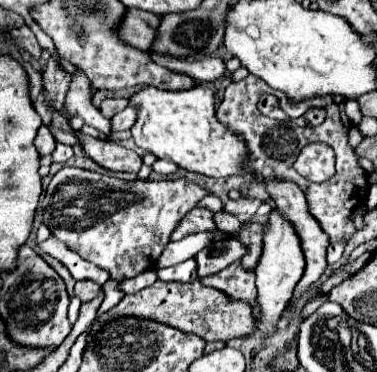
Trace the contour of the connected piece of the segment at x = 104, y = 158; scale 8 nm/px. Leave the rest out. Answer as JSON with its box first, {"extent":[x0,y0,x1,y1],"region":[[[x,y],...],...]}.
{"extent":[74,131,142,173],"region":[[[74,131],[74,135],[82,143],[82,149],[86,151],[86,155],[100,167],[110,171],[132,171],[132,173],[140,171],[142,157],[132,149],[126,149],[120,143],[114,143],[108,139],[104,141],[94,139],[90,135],[84,135],[82,131]]]}

